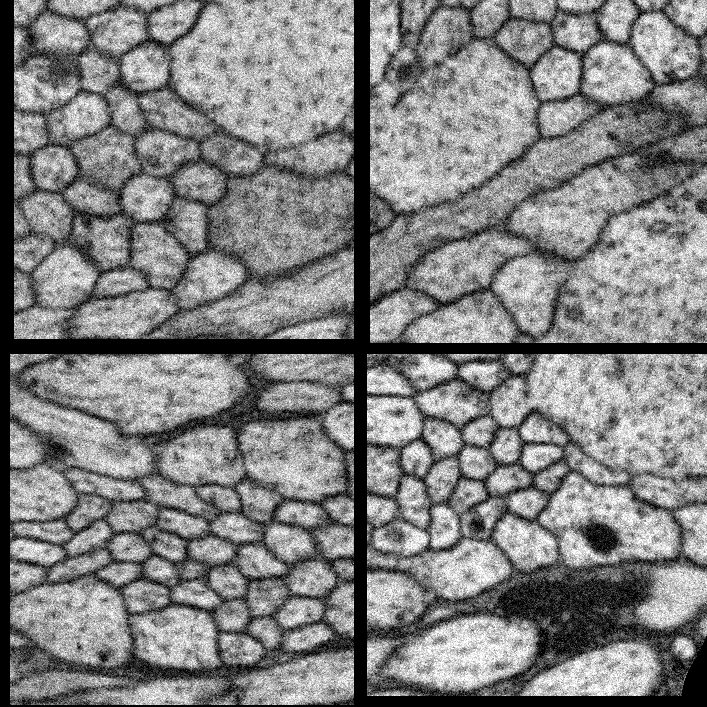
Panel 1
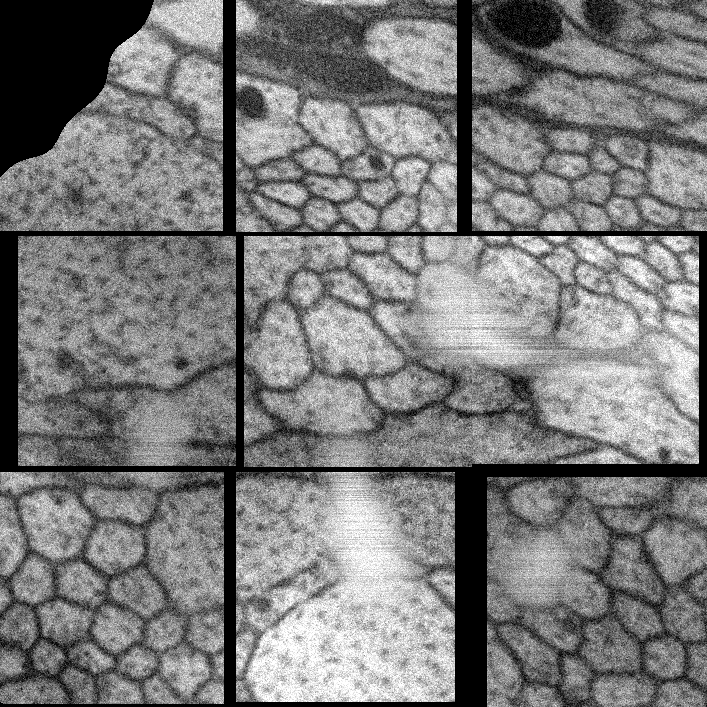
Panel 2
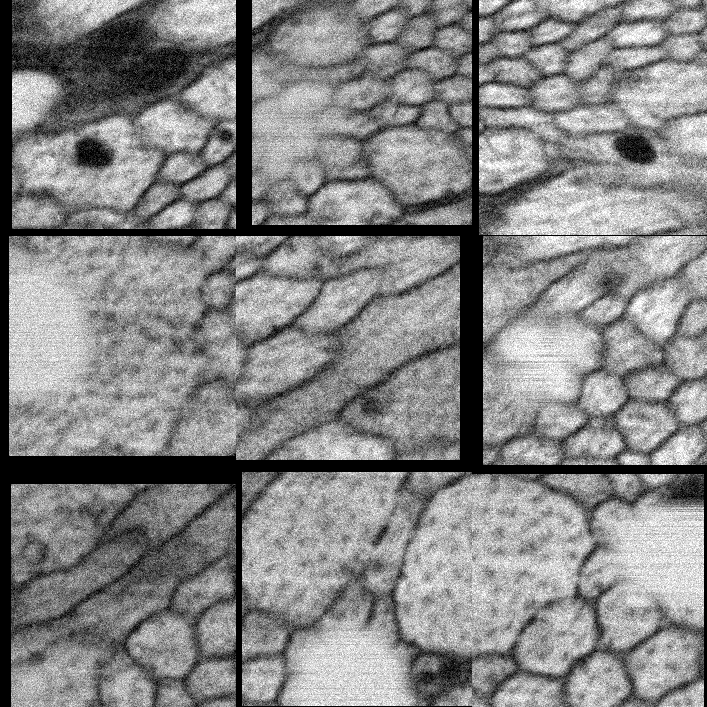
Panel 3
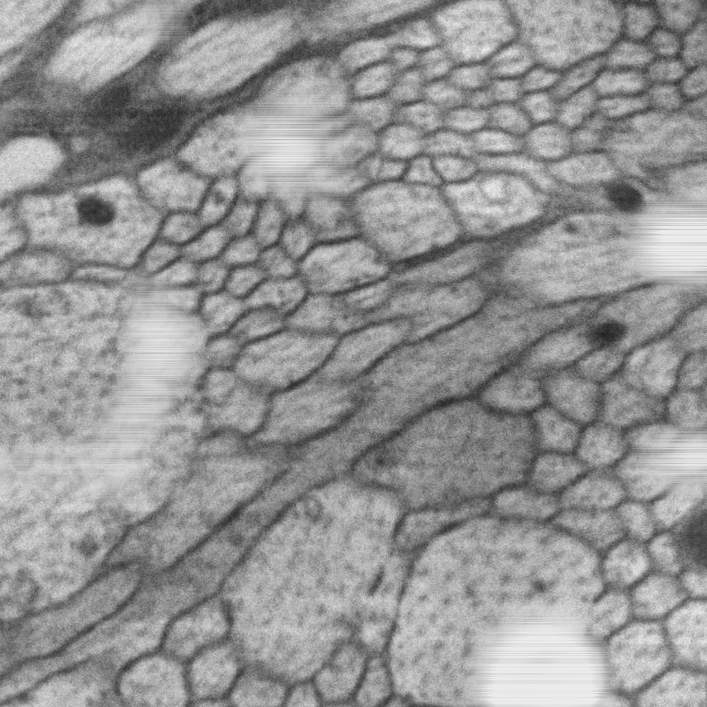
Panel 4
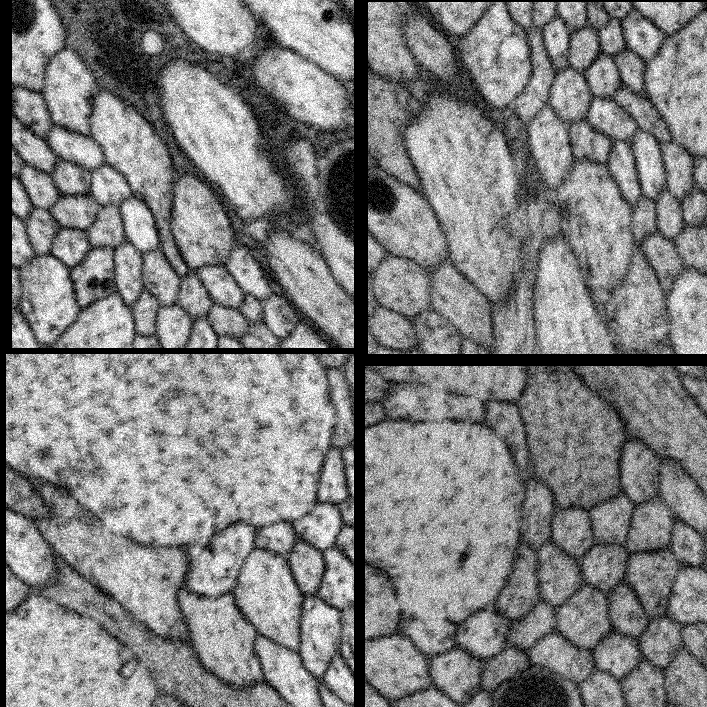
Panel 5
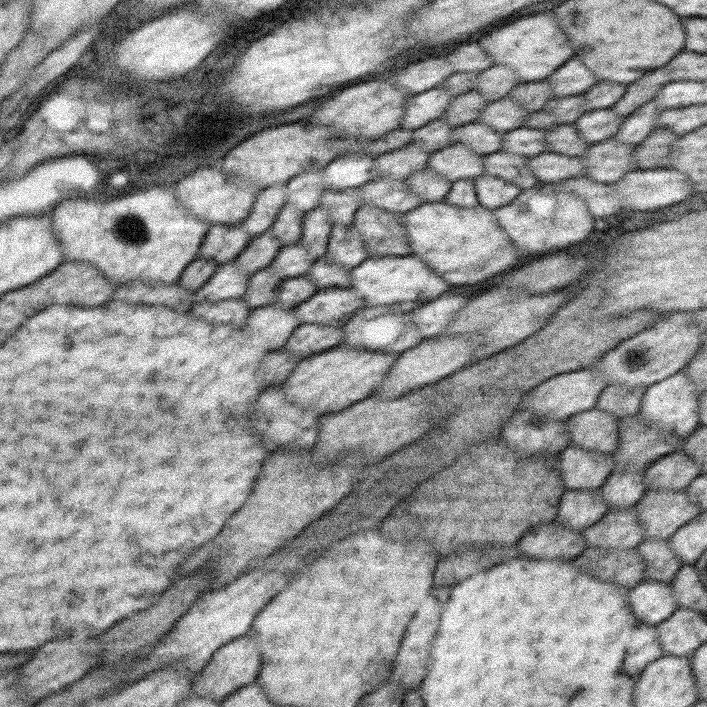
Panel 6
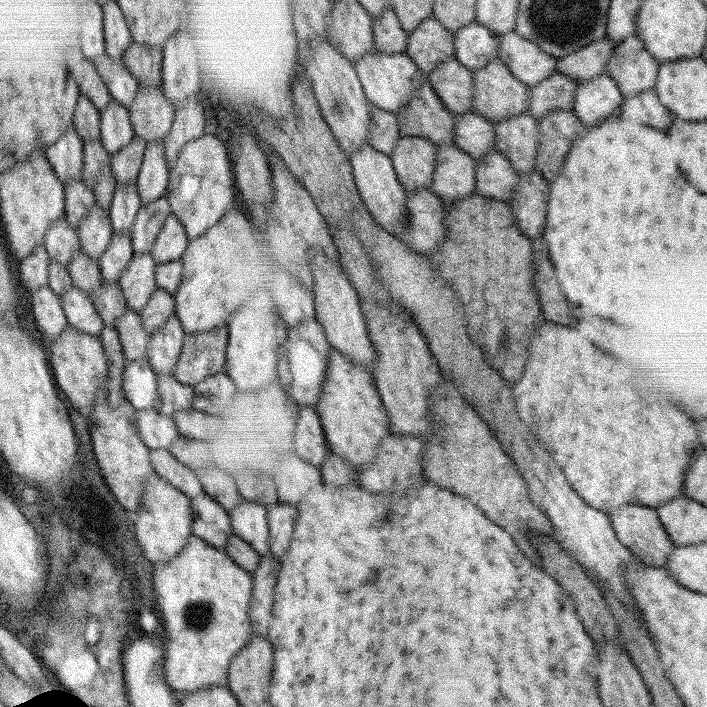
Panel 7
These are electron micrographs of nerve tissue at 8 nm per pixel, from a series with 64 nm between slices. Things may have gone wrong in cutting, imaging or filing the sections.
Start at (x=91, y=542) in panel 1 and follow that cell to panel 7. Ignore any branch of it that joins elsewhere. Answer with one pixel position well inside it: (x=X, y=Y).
(x=121, y=85)

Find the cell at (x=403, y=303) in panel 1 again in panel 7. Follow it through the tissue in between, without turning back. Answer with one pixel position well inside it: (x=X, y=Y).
(x=336, y=307)

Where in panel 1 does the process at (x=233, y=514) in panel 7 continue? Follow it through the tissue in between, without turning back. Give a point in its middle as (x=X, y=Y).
(x=534, y=457)

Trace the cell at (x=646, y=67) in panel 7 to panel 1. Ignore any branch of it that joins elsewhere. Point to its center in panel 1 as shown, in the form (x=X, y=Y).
(x=116, y=30)

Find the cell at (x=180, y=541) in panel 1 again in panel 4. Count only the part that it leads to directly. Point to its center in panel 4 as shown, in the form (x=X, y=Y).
(x=511, y=119)

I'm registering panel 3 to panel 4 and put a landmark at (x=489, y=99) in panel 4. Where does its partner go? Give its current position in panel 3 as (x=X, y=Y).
(x=499, y=52)

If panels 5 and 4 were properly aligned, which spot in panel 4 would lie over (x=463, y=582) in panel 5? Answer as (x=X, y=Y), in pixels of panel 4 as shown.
(x=564, y=583)

